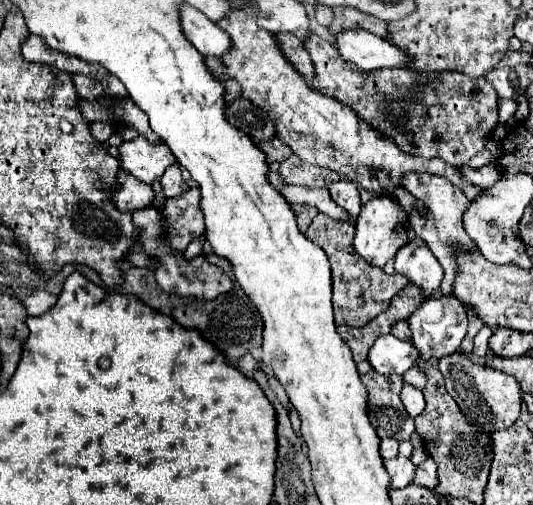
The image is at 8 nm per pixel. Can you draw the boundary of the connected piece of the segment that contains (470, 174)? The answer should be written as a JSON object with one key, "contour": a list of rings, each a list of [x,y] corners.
{"contour":[[[486,164],[482,168],[470,168],[470,166],[464,166],[460,168],[464,180],[468,180],[470,184],[476,184],[476,186],[492,186],[498,182],[498,168],[496,164]]]}

